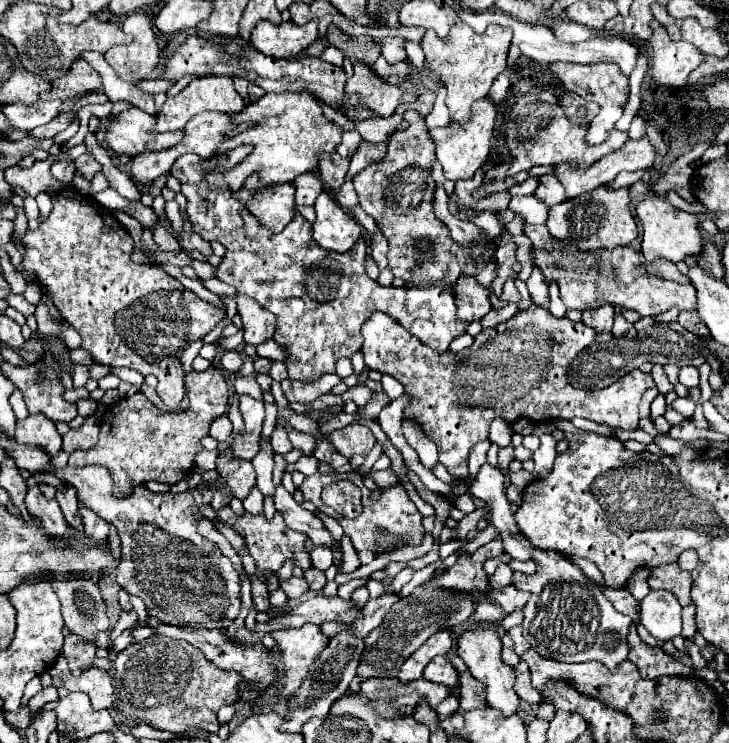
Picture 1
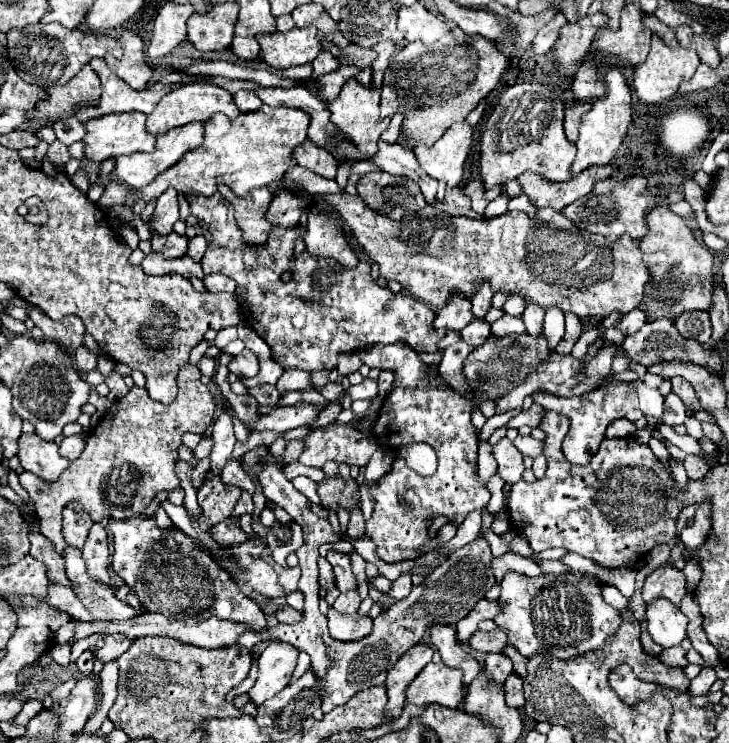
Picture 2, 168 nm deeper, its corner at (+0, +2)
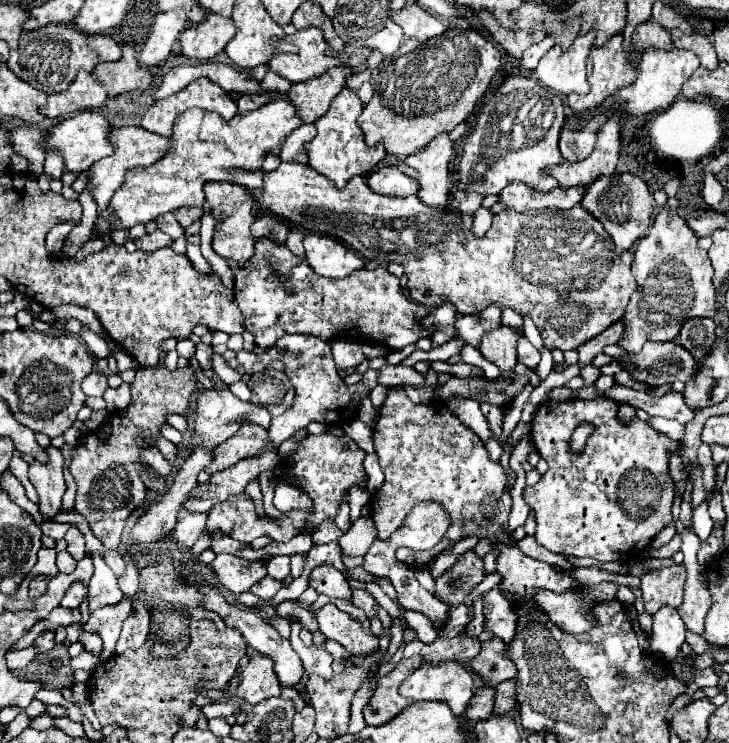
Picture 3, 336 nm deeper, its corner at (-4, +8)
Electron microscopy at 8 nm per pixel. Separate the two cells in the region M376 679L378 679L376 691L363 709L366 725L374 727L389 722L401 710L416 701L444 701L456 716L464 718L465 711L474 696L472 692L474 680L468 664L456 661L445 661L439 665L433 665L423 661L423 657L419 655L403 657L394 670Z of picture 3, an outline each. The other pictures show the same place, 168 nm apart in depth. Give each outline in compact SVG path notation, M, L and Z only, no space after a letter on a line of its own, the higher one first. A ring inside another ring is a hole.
M419 655L403 657L389 674L376 678L378 679L376 691L363 709L366 725L376 727L389 722L401 710L413 704L412 699L401 696L399 687L407 676L422 665L422 662L423 657Z
M423 661L422 665L416 668L413 674L410 674L402 681L399 692L401 696L412 699L413 702L444 701L450 706L456 716L464 718L465 711L468 709L468 705L474 696L472 684L474 684L474 680L466 663L445 661L439 663L439 665L433 665Z

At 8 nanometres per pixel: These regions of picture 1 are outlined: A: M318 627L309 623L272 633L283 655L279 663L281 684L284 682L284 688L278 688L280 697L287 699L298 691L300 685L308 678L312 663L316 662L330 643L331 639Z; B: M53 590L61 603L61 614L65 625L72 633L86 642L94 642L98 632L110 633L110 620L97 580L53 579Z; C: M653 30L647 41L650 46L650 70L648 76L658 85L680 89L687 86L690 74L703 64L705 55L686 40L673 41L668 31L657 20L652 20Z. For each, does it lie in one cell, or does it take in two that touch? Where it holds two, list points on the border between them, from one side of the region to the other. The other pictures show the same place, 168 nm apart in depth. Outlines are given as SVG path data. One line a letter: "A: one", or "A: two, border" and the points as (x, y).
A: one
B: one
C: one

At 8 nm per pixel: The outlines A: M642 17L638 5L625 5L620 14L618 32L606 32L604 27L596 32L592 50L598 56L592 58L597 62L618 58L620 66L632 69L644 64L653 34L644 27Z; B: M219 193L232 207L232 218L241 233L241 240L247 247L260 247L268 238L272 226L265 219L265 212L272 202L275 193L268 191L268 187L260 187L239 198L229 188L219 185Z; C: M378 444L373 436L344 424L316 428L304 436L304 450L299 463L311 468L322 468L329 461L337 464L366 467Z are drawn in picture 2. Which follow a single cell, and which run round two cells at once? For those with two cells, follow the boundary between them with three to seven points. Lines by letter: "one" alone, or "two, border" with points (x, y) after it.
A: one
B: one
C: one

